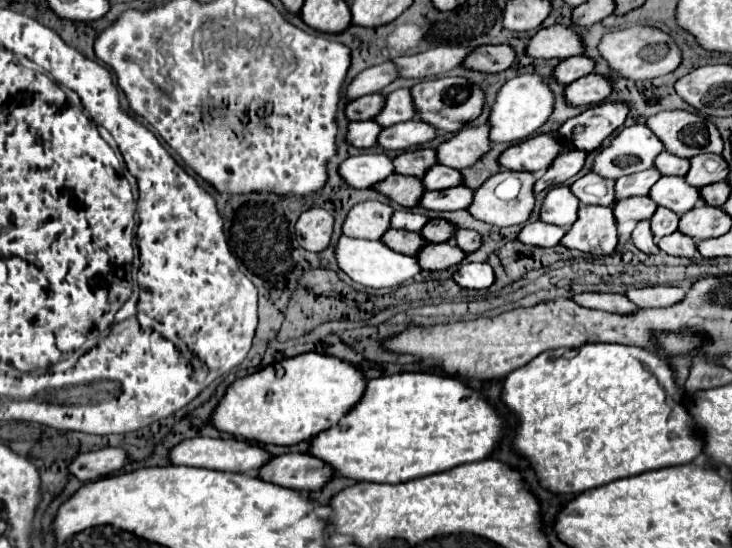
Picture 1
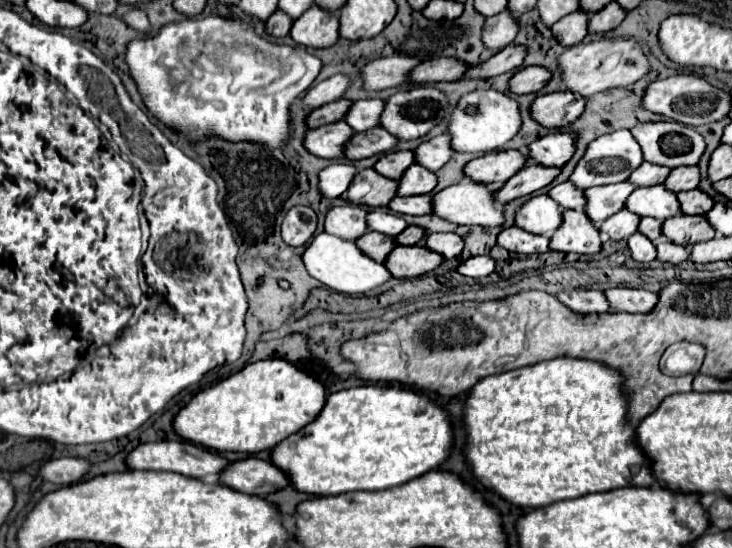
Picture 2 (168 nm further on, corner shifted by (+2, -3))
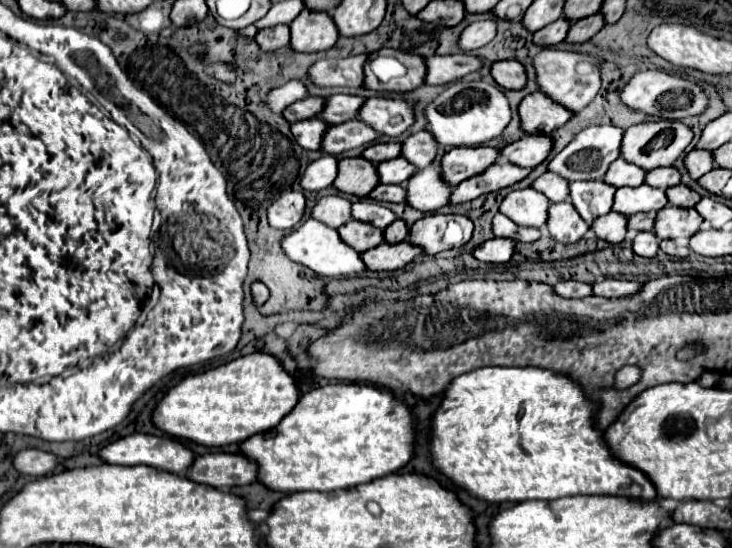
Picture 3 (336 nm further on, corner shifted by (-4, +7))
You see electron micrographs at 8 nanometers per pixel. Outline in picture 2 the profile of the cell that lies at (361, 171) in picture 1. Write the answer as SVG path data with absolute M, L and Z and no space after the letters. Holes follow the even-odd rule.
M331 164L319 172L319 192L325 198L339 198L351 184L357 168L351 164Z

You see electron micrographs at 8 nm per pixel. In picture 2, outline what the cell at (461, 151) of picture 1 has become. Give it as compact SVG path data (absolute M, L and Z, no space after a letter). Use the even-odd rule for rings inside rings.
M439 134L431 140L425 140L413 150L413 154L415 154L415 164L421 164L423 168L437 172L453 156L453 150L449 146L449 136Z

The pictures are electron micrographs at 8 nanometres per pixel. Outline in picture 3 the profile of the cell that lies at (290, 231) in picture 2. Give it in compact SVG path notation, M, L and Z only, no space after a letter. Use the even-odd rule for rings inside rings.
M283 192L279 200L269 206L269 224L273 228L289 230L301 222L305 214L305 196L301 192Z

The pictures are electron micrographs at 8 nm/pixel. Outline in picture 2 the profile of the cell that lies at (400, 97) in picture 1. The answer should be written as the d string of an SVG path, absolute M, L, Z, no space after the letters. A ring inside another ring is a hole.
M357 100L347 110L345 122L355 132L365 132L379 126L379 116L383 112L383 100Z

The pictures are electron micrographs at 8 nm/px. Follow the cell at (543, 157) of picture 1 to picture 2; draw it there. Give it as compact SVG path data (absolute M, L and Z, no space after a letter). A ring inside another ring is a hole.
M503 150L479 156L465 164L463 174L477 184L503 184L517 174L527 162L527 156L517 150Z

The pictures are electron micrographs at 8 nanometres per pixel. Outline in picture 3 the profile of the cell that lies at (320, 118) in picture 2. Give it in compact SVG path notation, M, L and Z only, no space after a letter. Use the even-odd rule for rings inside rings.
M307 96L299 102L293 102L293 106L289 106L283 114L285 118L289 118L289 122L299 122L299 120L307 120L307 118L317 118L323 108L325 108L325 98L319 96Z

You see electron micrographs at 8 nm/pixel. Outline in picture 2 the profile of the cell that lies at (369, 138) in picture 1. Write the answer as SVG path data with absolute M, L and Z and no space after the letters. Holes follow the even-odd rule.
M339 120L339 122L329 124L329 126L307 130L303 146L319 158L327 158L327 160L341 158L343 156L343 146L347 144L347 140L353 134L355 132L345 122Z

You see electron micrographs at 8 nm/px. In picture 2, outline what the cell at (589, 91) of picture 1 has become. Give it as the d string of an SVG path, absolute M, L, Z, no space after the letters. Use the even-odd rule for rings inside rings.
M553 92L547 96L537 96L529 110L531 118L545 128L563 128L577 120L585 108L585 98L571 92Z

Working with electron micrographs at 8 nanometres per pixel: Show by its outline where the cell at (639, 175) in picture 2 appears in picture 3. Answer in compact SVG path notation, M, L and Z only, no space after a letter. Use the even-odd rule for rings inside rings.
M617 158L617 162L613 162L613 166L609 168L609 174L605 174L605 182L621 188L621 186L641 186L645 182L645 174L647 170L643 170L641 166L635 166L631 162L627 162L625 158Z

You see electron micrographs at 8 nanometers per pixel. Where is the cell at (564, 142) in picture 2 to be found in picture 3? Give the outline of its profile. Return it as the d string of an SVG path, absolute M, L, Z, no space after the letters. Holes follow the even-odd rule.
M525 134L521 140L505 146L501 156L507 156L513 164L535 168L543 164L553 152L555 140L549 134Z

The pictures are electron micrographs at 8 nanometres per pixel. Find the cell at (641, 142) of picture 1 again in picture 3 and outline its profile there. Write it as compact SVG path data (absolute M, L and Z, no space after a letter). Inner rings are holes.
M589 126L581 134L577 134L577 138L563 152L555 154L549 160L549 170L561 174L567 180L601 180L607 174L611 162L615 162L621 156L623 134L625 130L617 126Z

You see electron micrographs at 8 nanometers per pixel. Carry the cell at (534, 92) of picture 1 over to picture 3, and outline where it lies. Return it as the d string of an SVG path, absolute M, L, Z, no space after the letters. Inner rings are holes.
M455 82L445 92L441 92L435 102L425 108L427 128L435 134L441 146L479 146L503 134L507 124L511 122L511 108L507 96L487 82Z

